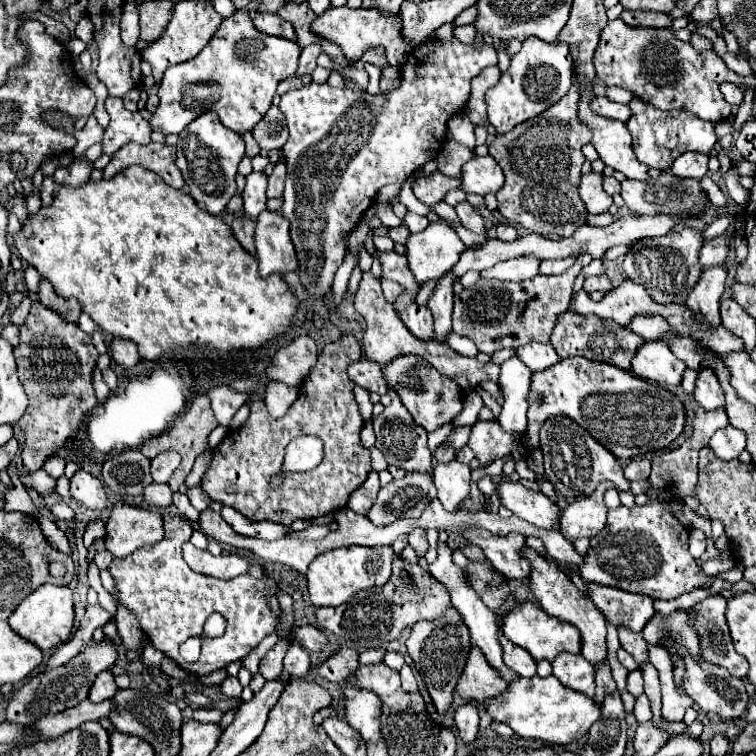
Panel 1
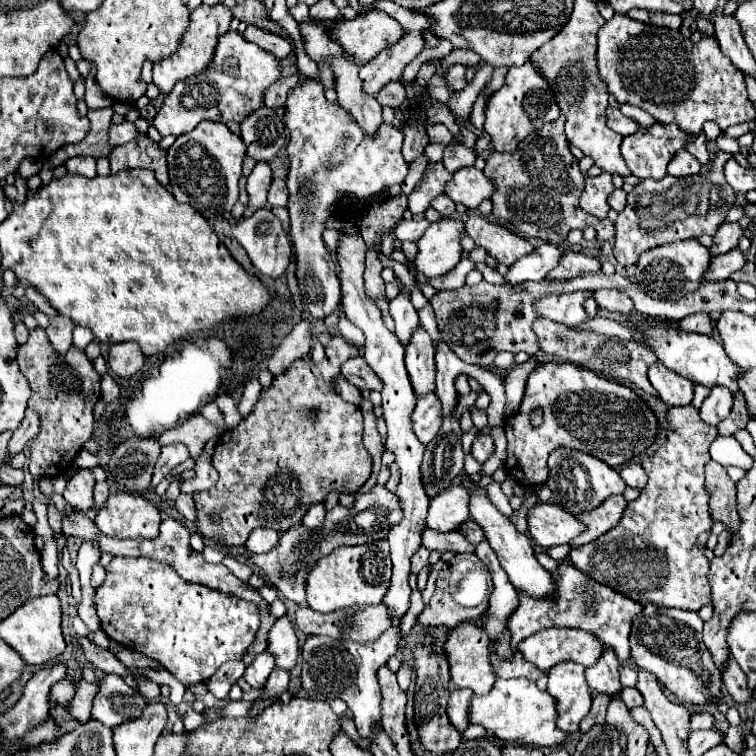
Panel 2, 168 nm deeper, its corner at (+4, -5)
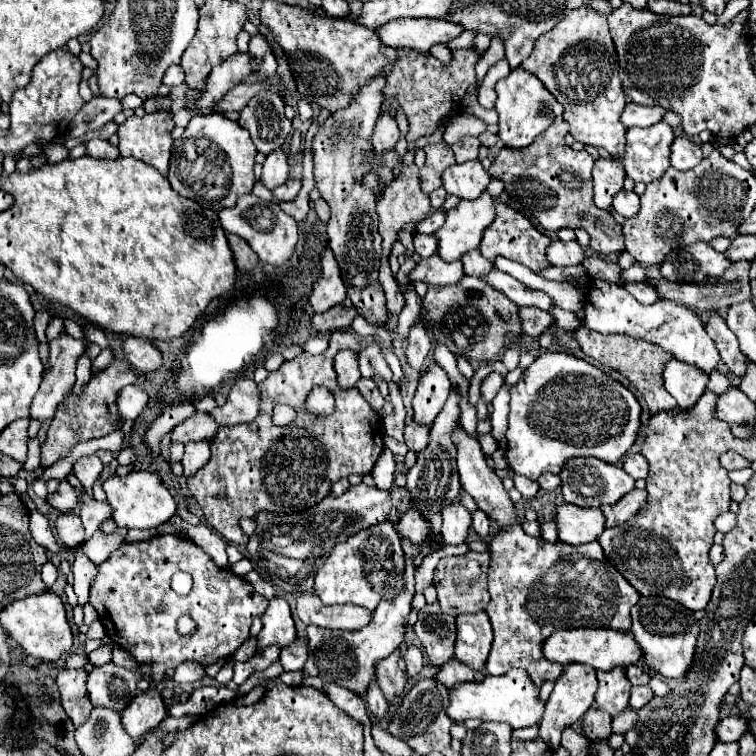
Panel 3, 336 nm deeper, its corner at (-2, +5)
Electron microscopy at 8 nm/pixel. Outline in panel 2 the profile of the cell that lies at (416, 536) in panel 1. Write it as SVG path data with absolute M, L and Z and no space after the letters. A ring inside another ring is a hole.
M421 546L415 554L413 554L413 558L411 558L411 570L417 574L425 564L427 564L427 560L429 560L429 550L425 548L425 546Z

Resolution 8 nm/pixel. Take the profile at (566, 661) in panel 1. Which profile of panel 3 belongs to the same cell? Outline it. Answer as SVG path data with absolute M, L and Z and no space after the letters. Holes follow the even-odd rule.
M569 664L569 666L565 666L565 672L555 682L555 688L553 688L553 692L551 692L547 704L545 704L541 730L539 730L539 736L551 749L555 750L557 746L560 746L563 728L573 726L575 722L579 722L581 716L591 708L595 690L597 690L597 678L595 678L593 668L587 668L587 664Z

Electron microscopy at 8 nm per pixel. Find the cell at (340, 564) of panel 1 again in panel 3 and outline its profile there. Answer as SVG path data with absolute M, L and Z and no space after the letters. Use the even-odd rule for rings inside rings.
M391 522L365 528L349 540L337 544L327 558L325 566L315 574L315 594L323 604L357 604L367 610L375 610L381 600L391 600L401 592L405 580L405 556L401 550L401 538Z

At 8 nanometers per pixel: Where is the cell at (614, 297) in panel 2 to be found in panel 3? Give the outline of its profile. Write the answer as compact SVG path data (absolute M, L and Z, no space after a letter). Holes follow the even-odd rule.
M627 282L625 284L625 290L629 294L633 294L635 300L639 300L641 304L655 304L659 300L655 288L649 282L647 284L645 282Z

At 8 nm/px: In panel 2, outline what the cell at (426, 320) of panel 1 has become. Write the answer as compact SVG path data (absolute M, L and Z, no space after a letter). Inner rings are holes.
M417 326L411 334L409 344L405 346L405 366L409 372L409 380L415 388L415 394L427 394L427 390L435 390L433 374L433 342L423 326Z

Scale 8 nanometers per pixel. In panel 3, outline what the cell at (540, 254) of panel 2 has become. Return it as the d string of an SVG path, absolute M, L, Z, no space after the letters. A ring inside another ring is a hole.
M555 240L547 248L547 258L551 260L553 266L573 266L573 264L583 262L585 252L577 242L567 242L565 244L561 240Z

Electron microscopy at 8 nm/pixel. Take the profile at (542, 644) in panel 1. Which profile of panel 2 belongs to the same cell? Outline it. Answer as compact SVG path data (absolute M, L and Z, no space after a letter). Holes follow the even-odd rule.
M543 628L517 644L523 658L543 672L551 666L573 660L581 666L593 666L597 654L601 654L601 644L591 632L579 628Z

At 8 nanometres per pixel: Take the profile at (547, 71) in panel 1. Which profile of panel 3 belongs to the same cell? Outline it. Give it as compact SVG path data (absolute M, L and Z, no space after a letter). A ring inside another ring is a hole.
M521 66L515 68L507 78L497 82L497 102L495 110L499 114L499 138L509 148L525 148L529 146L535 136L539 136L557 116L563 114L563 106L543 88L543 84L527 74Z

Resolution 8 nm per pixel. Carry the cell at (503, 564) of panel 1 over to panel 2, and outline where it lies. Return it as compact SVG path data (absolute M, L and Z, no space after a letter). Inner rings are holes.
M425 528L423 532L423 546L429 550L439 550L439 552L473 552L475 546L461 534L461 532L437 532L431 528Z

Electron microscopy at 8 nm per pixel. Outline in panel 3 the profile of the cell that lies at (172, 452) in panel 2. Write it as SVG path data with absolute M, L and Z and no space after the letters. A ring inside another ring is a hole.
M195 412L191 418L183 420L171 434L173 442L189 442L189 440L205 440L215 436L219 424L207 412Z

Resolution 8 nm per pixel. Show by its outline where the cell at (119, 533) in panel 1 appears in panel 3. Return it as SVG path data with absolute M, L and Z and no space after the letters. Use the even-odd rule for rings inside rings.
M131 472L127 476L109 476L103 482L103 488L107 494L107 502L113 508L115 524L121 528L141 528L141 530L157 528L159 524L167 522L177 510L173 496L163 486L161 478L153 472Z

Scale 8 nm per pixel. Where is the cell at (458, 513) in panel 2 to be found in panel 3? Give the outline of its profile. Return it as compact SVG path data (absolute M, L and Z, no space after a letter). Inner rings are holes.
M459 502L443 510L443 542L445 544L463 544L471 528L471 512L465 510Z

